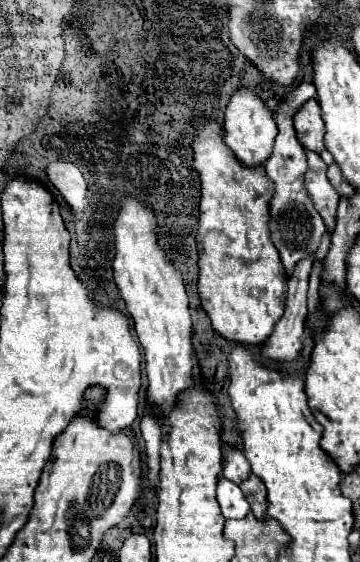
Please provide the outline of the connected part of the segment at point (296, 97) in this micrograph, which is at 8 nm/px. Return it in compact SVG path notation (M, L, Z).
M301 81L293 85L291 91L279 101L277 115L275 115L279 135L275 137L275 147L273 147L271 157L265 161L267 175L275 183L275 195L271 201L271 239L281 253L281 261L283 261L287 275L293 271L293 265L301 261L301 257L307 257L309 253L317 251L321 235L325 233L325 223L321 221L321 215L315 211L303 187L303 175L307 171L307 157L305 157L305 149L301 147L297 139L297 131L293 127L293 115L297 113L297 109L315 95L317 95L315 85L309 81Z

